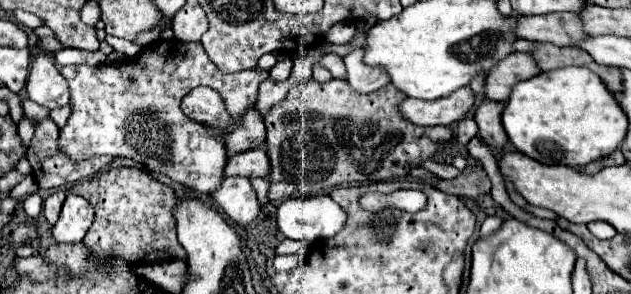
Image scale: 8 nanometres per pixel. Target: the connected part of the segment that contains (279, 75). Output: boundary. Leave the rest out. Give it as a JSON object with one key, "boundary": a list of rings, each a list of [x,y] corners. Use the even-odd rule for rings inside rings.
{"boundary":[[[282,59],[282,61],[278,61],[278,63],[270,69],[270,77],[272,77],[272,81],[276,81],[276,83],[286,81],[286,79],[290,77],[290,73],[292,73],[292,61],[290,61],[290,59]]]}

